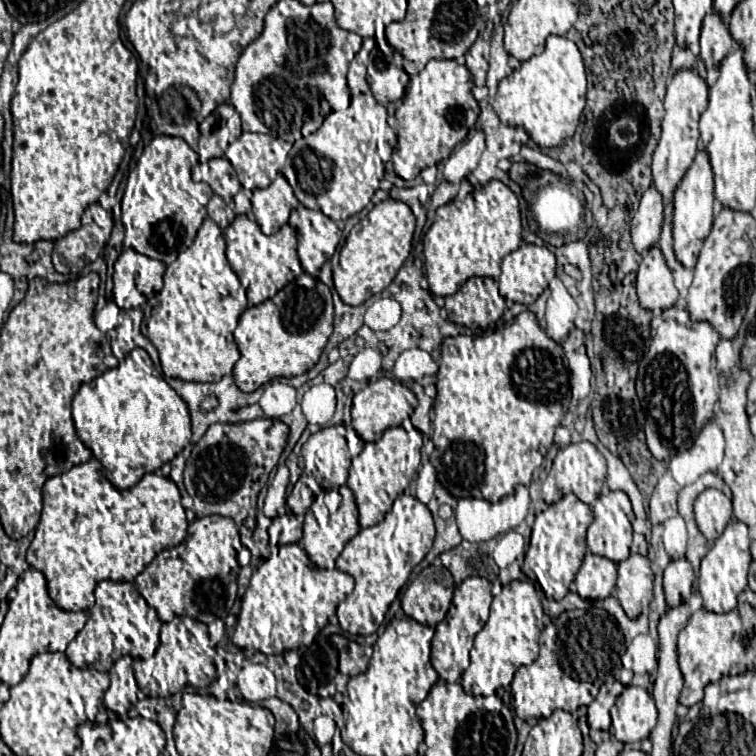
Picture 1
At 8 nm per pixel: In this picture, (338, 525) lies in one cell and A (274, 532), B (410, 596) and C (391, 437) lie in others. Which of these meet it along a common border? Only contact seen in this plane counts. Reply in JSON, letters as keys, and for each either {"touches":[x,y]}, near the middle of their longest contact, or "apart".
{"A":{"touches":[302,529]},"B":"apart","C":{"touches":[355,503]}}

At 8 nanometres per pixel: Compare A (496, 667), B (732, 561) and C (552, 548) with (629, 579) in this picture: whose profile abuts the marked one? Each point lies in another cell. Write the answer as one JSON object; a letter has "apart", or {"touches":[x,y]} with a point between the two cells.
{"A":"apart","B":"apart","C":"apart"}

